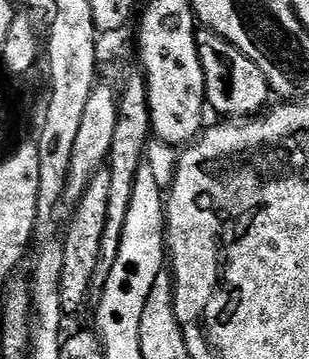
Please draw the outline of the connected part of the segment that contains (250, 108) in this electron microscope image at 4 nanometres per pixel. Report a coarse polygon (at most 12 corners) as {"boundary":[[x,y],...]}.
{"boundary":[[196,32],[207,106],[247,119],[269,106],[262,69],[226,37]]}

